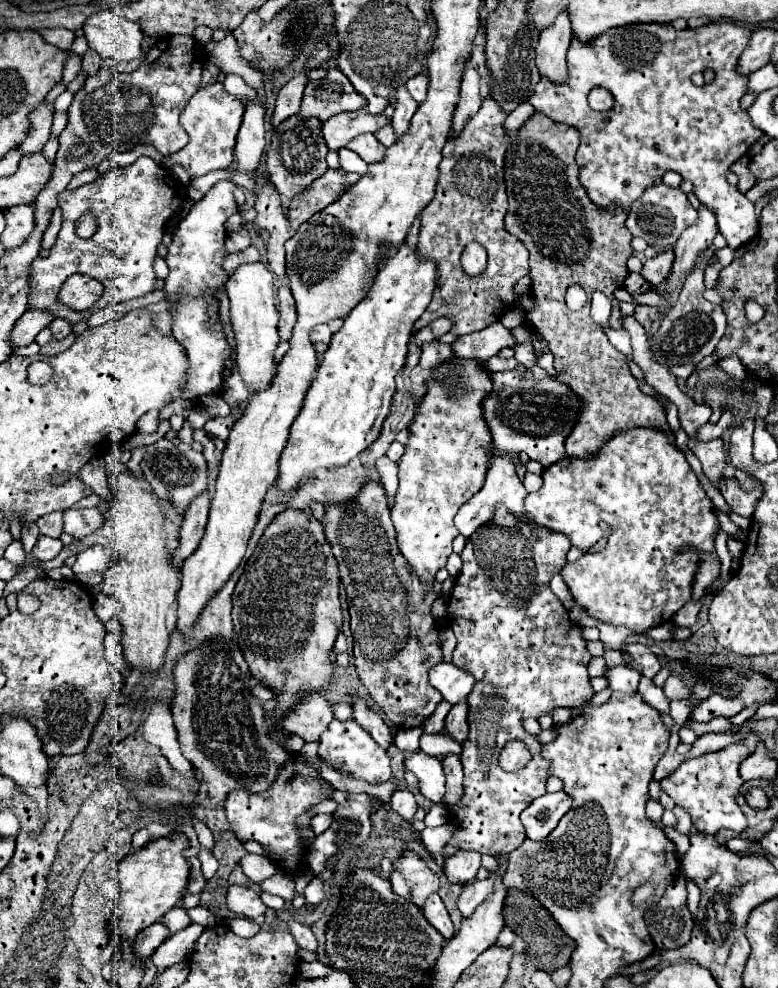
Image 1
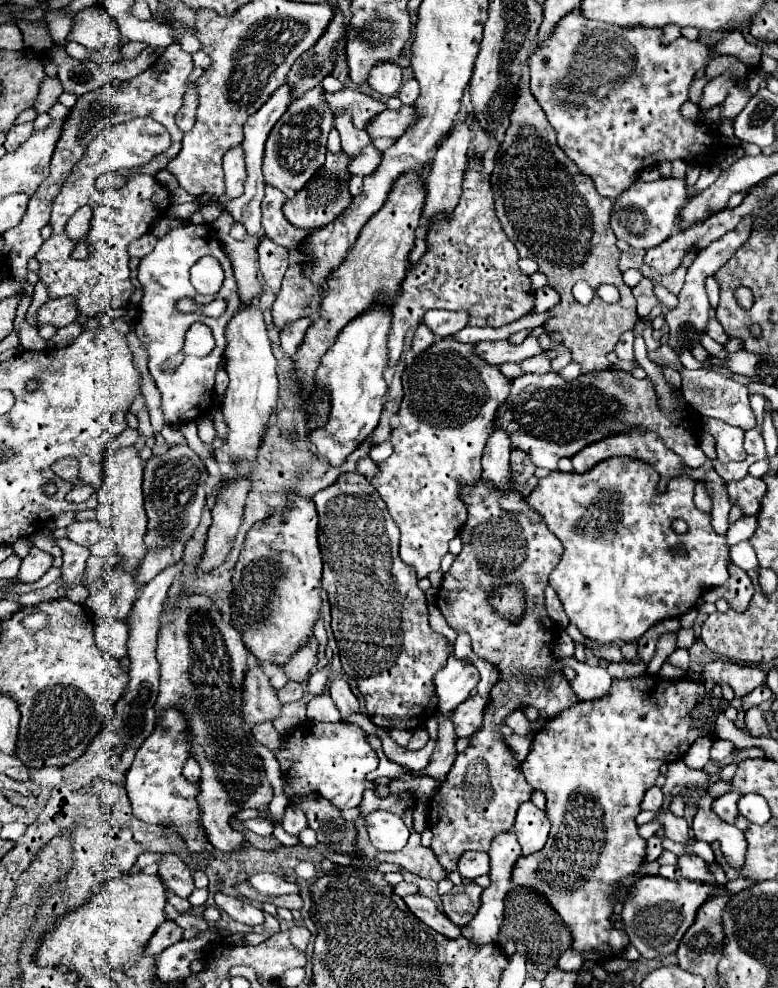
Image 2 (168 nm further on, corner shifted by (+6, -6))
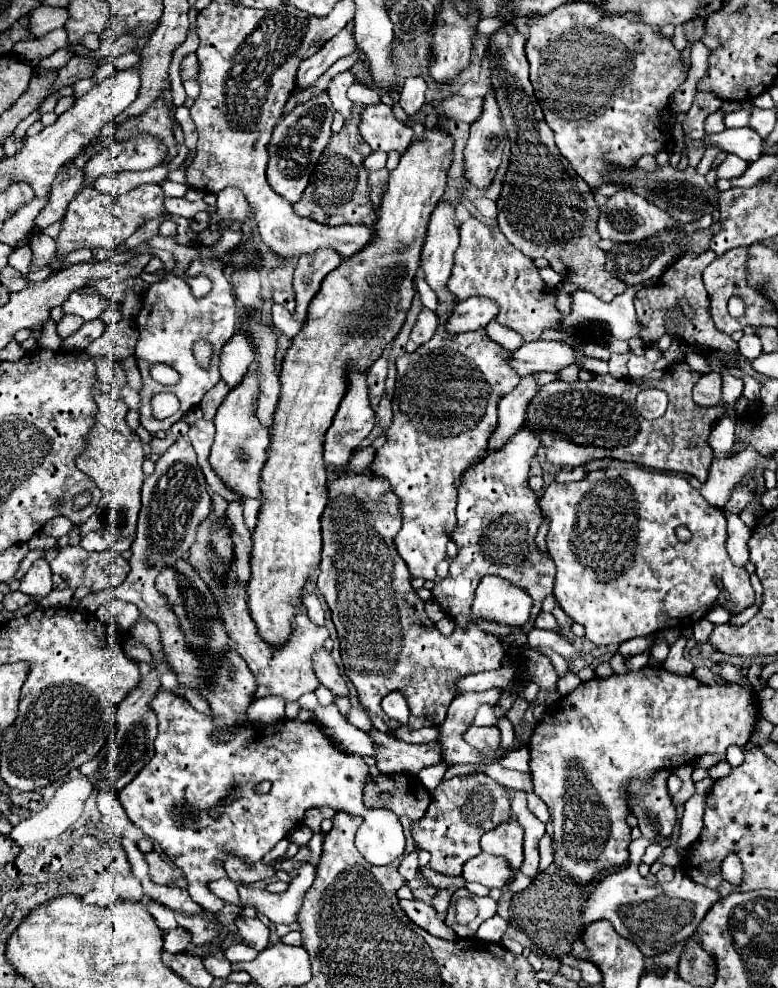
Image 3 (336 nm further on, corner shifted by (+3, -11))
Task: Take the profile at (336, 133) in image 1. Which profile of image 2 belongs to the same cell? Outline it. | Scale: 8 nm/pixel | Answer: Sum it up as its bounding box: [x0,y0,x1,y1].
[366,106,414,138]

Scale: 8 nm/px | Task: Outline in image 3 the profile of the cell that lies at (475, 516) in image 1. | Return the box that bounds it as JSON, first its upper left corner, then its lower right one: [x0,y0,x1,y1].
[489,377,539,451]

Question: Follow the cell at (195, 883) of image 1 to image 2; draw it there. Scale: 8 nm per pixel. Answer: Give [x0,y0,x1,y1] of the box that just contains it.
[158,854,194,898]

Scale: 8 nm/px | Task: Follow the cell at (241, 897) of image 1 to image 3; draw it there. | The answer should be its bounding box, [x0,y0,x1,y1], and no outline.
[235,917,269,951]

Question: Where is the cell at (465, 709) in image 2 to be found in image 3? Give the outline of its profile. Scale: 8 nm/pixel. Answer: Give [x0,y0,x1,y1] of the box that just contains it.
[463,725,501,751]

